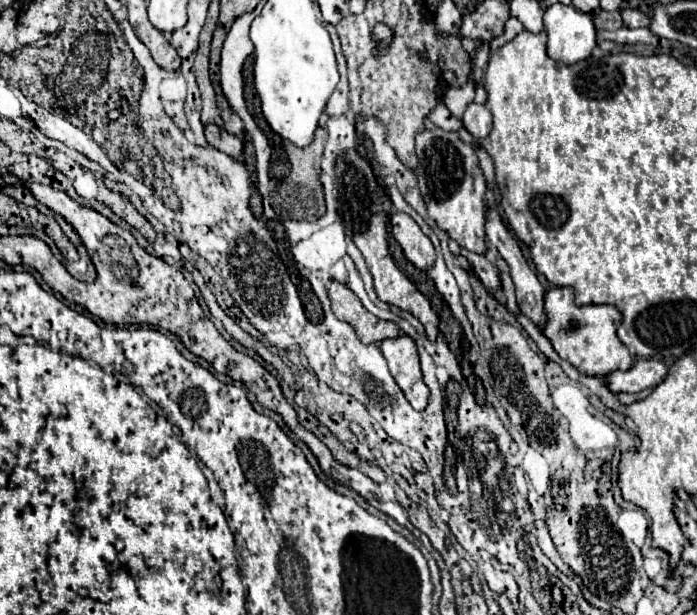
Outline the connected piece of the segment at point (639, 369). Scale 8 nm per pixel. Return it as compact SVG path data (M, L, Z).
M641 358L625 372L613 372L605 376L605 384L613 394L619 392L641 392L655 388L667 376L667 364L655 358Z

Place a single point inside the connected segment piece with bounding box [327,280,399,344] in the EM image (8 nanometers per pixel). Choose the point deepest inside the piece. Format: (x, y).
(346, 306)

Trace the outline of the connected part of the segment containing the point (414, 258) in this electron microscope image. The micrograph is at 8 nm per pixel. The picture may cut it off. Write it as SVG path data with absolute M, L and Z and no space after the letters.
M405 212L391 214L391 234L403 248L403 254L421 270L429 270L435 262L433 242L421 232L419 224Z

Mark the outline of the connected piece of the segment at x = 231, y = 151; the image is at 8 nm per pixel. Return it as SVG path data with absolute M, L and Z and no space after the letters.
M207 124L205 126L205 136L207 136L207 142L211 146L215 146L217 150L223 150L225 154L229 154L235 160L241 160L241 156L243 156L243 142L241 142L241 138L229 134L225 128L215 126L215 124Z

